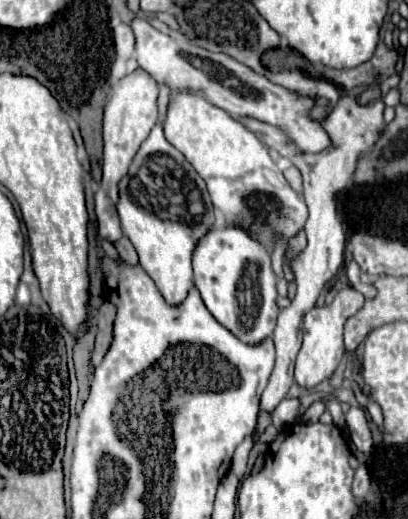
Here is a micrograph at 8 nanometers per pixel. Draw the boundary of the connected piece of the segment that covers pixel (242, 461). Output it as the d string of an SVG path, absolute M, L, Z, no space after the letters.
M247 436L235 450L235 456L233 456L233 466L231 466L231 472L239 478L245 476L245 470L247 470L247 456L249 456L249 450L253 448L255 444L255 438L253 436Z

